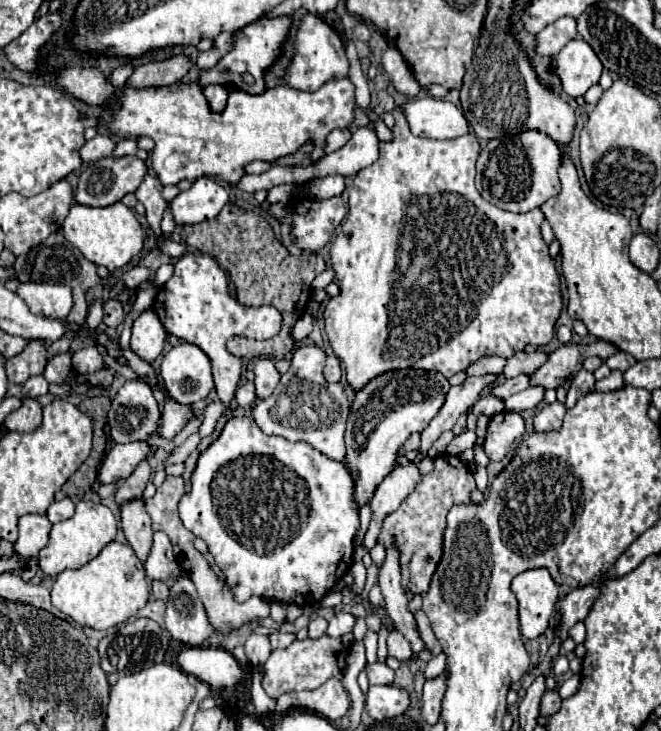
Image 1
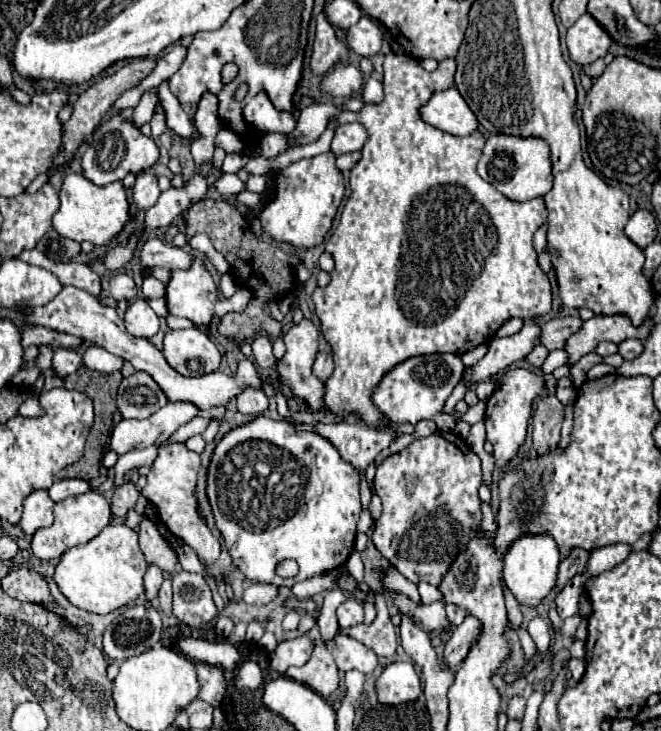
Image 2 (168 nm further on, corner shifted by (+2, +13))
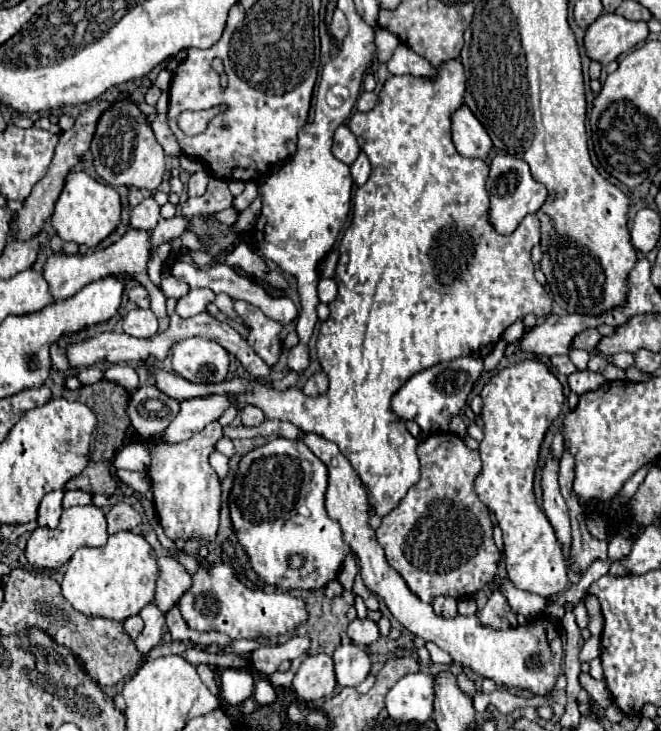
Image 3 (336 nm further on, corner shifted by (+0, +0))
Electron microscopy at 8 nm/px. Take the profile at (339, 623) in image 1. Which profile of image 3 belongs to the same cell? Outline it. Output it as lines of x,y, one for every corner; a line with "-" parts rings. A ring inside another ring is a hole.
355,619
355,621
351,621
351,625
347,629
347,635
355,645
369,647
379,639
379,627
371,619
363,619
363,621

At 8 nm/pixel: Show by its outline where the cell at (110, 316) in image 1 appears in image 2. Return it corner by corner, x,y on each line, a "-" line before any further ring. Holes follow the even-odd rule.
115,274
115,276
111,278
109,290
111,290
111,298
113,298
115,302
131,300
131,298
135,298
135,294
137,294
137,286
135,286
133,278
127,276
127,274

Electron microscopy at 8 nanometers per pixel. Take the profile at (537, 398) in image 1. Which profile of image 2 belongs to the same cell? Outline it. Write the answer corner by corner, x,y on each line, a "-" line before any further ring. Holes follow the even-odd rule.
553,350
549,352
549,356
545,358
543,366
541,366
541,372
543,374
551,374
555,368
567,364
567,356
565,356
565,350

